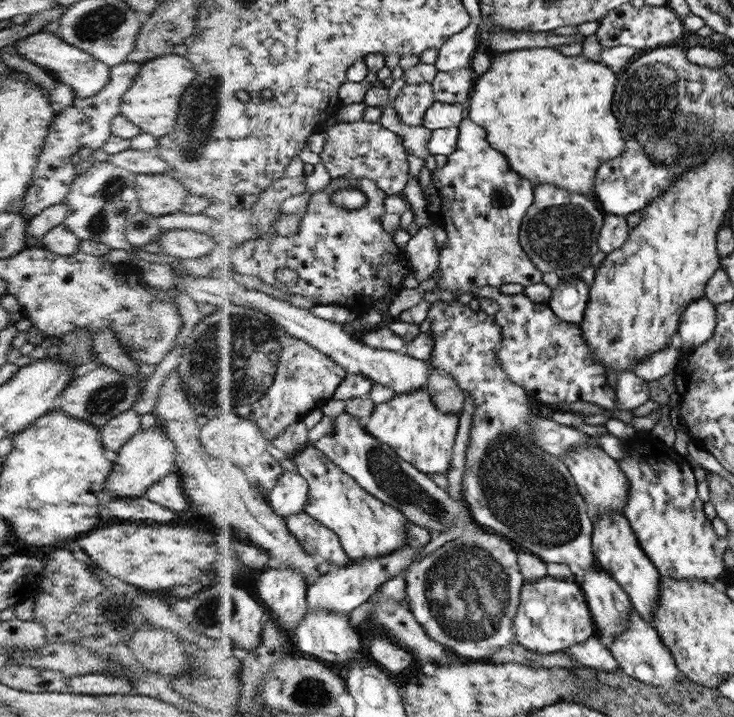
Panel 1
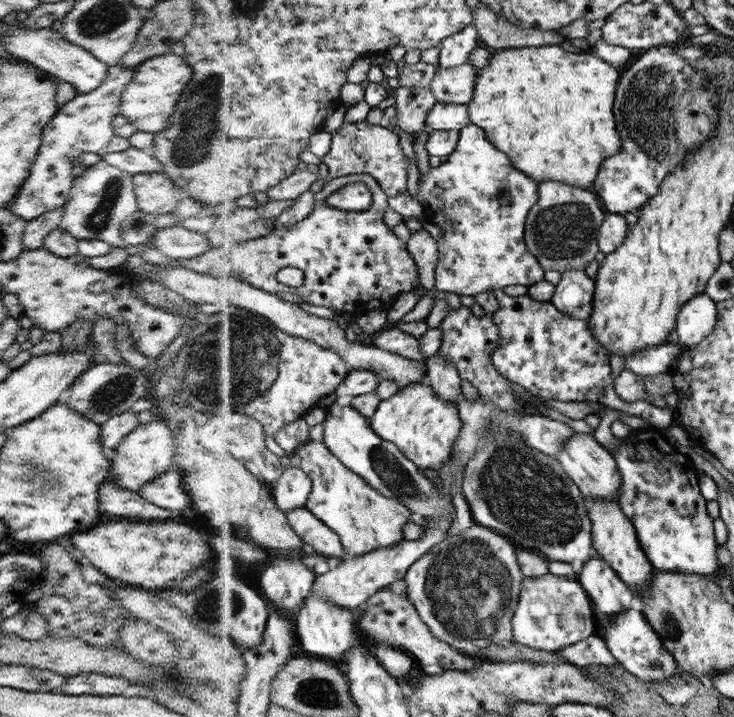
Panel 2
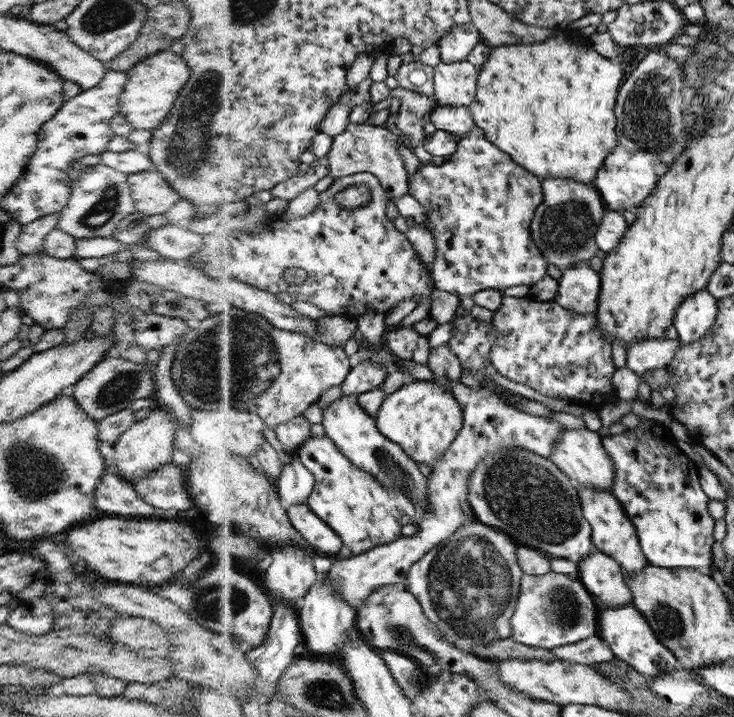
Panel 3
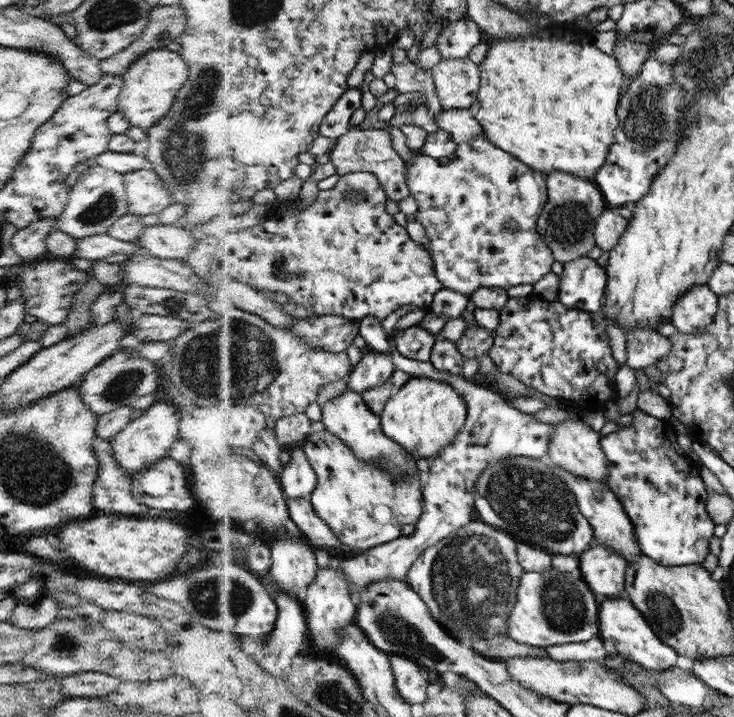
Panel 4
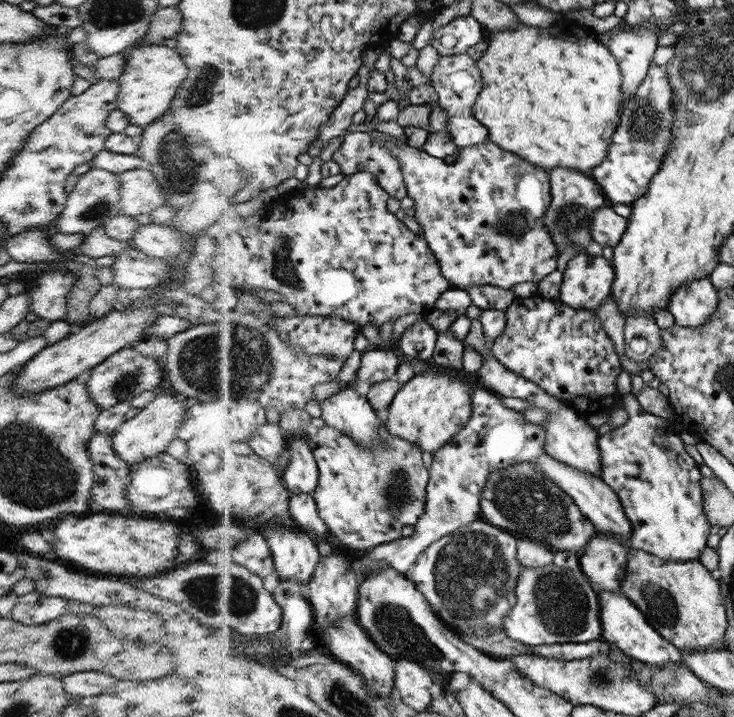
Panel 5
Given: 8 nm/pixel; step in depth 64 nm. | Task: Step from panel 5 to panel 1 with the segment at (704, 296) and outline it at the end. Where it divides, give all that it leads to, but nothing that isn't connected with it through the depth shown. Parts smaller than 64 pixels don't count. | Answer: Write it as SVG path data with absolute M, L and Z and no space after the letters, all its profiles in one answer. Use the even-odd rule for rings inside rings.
M702 298L692 302L684 311L678 330L684 349L694 350L715 334L718 326L715 306Z

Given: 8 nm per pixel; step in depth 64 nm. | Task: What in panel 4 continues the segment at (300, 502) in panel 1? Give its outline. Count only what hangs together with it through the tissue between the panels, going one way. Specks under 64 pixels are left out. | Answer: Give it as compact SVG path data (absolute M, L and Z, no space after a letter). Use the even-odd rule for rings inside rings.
M303 444L292 449L291 455L290 462L280 474L283 492L289 503L297 498L311 496L320 482L319 474L312 466Z

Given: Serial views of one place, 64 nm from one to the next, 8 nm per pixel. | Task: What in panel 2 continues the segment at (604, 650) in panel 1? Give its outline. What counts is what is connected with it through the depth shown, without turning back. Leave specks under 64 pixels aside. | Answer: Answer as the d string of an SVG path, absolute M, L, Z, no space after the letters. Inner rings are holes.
M590 635L588 638L565 646L557 651L567 662L586 668L588 665L611 666L617 660L609 651L603 636Z

